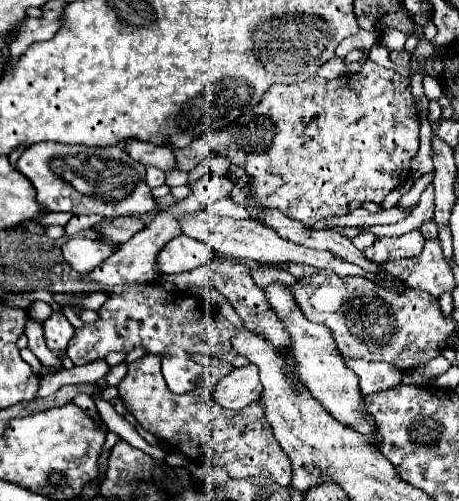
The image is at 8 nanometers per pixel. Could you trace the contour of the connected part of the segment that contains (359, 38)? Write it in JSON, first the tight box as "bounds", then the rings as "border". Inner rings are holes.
{"bounds":[336,30,378,58],"border":[[[360,30],[356,36],[346,38],[346,40],[338,46],[336,56],[338,56],[338,58],[344,58],[350,50],[364,50],[364,52],[368,52],[376,42],[378,42],[378,36],[376,36],[374,30]]]}

